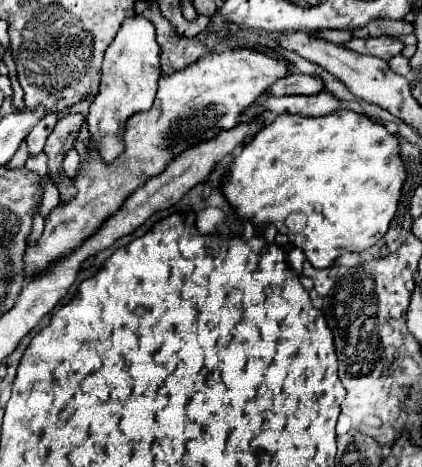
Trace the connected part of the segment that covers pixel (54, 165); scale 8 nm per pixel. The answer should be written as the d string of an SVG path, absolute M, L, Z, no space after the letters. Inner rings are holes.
M65 115L57 121L55 129L51 131L47 143L45 143L45 155L47 155L47 165L49 165L49 177L51 181L59 187L61 197L71 197L75 195L75 189L71 187L71 181L67 175L61 171L61 161L63 153L67 153L73 147L73 139L85 121L83 115Z

